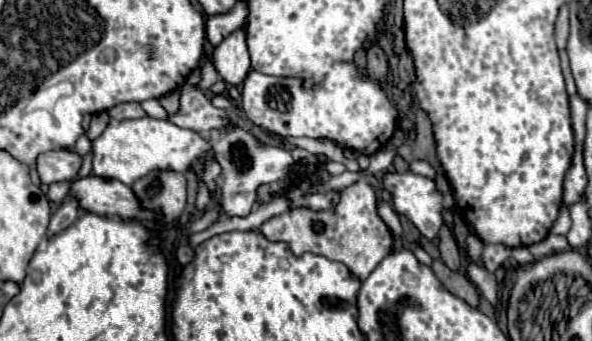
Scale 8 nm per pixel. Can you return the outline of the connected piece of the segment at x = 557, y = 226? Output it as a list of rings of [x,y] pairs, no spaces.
[[[562,204],[560,214],[558,214],[558,218],[556,218],[556,222],[554,222],[554,226],[552,226],[552,230],[550,230],[550,232],[552,232],[552,234],[568,234],[570,226],[572,226],[572,220],[570,220],[568,208]]]

